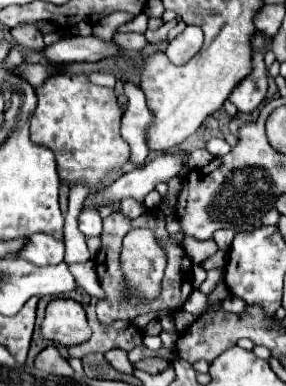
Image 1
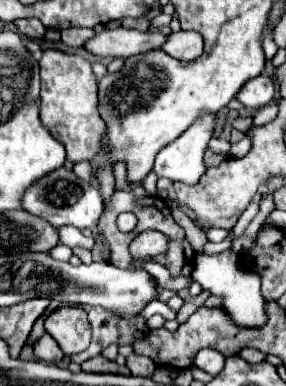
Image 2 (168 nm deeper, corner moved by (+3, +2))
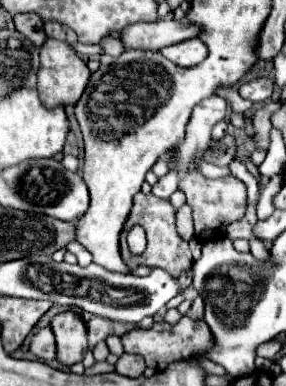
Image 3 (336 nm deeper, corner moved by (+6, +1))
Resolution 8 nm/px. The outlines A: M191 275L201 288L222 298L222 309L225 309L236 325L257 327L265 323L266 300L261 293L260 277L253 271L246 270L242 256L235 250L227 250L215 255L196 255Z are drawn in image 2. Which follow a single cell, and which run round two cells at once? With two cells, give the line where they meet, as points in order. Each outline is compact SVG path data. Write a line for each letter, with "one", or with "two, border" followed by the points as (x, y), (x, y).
A: one

